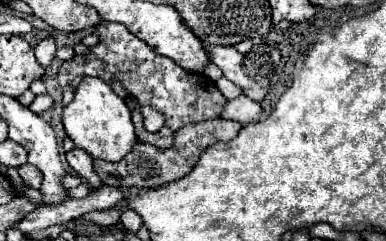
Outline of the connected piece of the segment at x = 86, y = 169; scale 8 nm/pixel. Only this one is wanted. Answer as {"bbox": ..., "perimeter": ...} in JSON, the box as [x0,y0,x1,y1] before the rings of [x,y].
{"bbox":[66,148,100,188],"perimeter":[[[74,148],[70,152],[66,152],[66,160],[68,164],[82,176],[88,180],[88,184],[92,188],[100,188],[100,178],[96,176],[96,170],[92,166],[92,156],[86,152],[86,150],[80,150],[80,148]]]}

